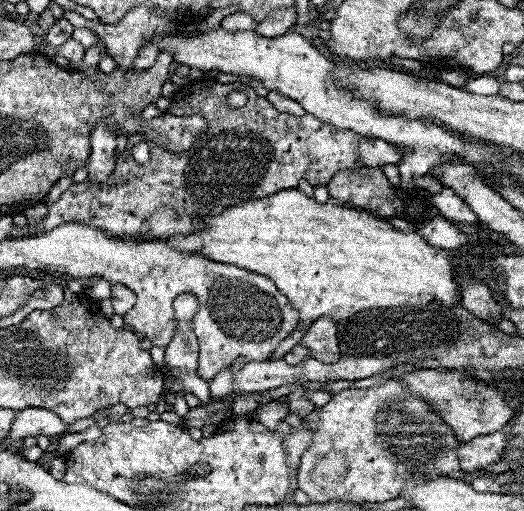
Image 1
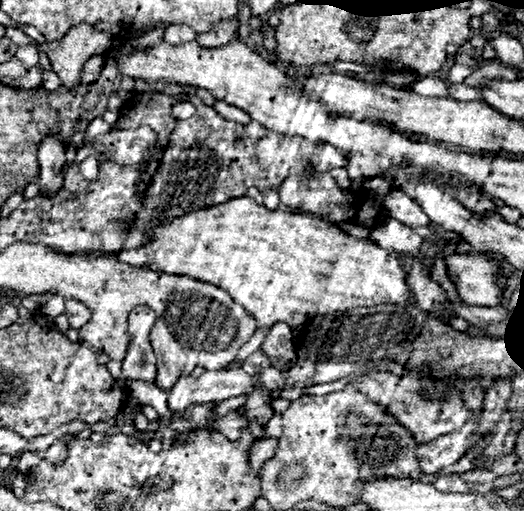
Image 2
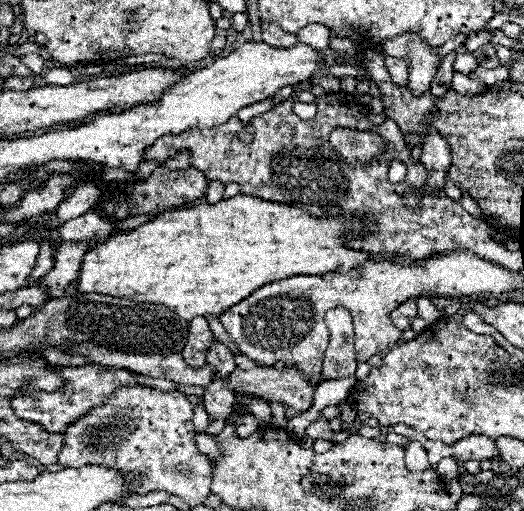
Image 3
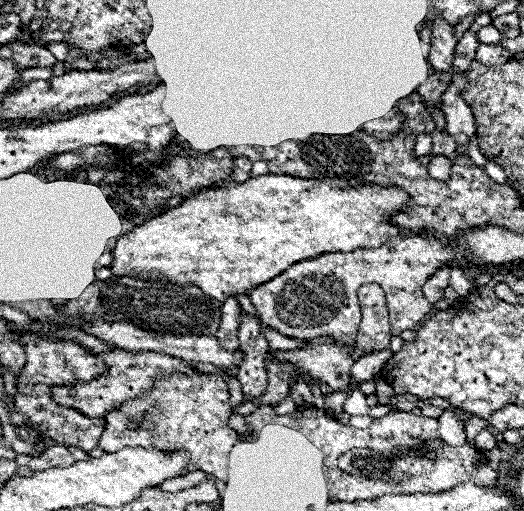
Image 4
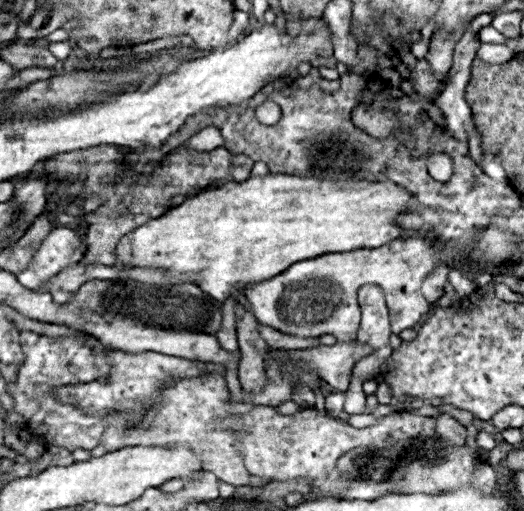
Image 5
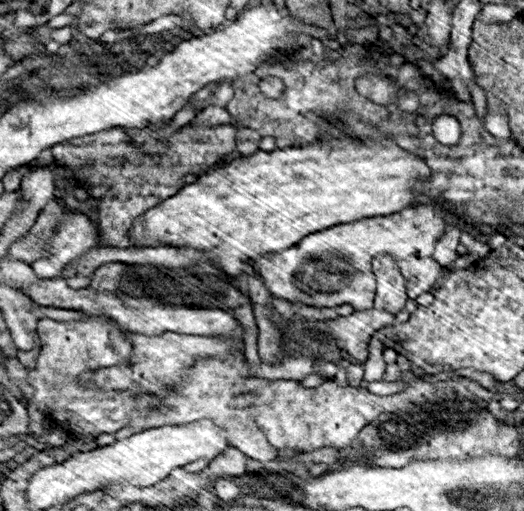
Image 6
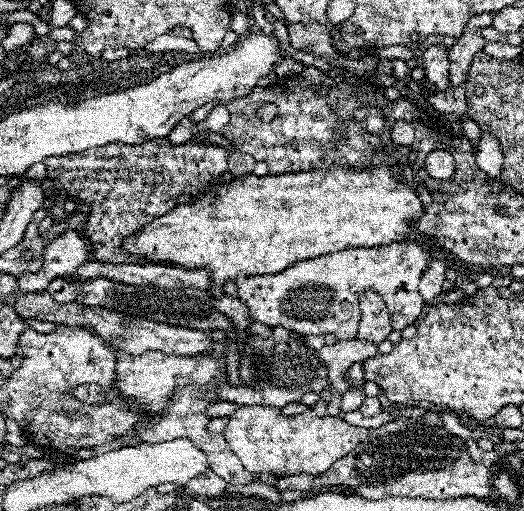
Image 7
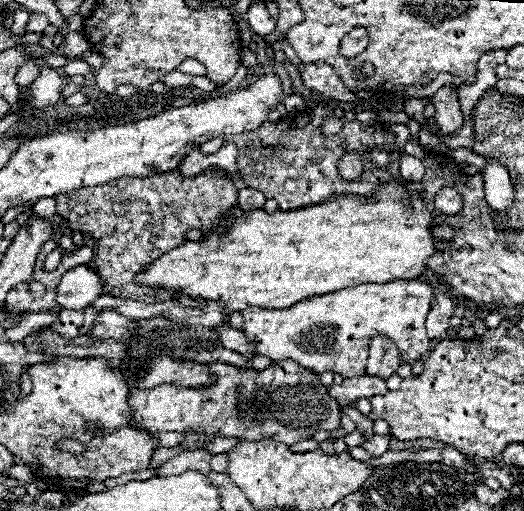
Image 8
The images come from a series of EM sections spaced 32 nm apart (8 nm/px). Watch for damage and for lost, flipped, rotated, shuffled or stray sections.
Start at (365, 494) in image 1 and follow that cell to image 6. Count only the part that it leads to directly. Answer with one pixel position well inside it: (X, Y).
(208, 391)

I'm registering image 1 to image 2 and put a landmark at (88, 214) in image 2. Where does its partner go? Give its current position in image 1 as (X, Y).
(138, 198)

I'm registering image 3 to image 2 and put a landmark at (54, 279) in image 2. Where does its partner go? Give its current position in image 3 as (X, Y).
(427, 283)

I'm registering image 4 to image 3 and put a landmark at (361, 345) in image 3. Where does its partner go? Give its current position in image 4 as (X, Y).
(394, 320)

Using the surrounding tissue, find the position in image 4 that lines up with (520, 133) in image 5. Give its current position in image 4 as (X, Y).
(520, 133)

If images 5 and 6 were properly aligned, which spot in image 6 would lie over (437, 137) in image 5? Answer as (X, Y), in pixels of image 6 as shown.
(442, 101)

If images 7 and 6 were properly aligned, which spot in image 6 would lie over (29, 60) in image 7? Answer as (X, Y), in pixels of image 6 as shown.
(30, 48)

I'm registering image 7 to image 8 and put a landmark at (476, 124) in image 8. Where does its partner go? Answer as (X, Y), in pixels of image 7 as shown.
(465, 86)

